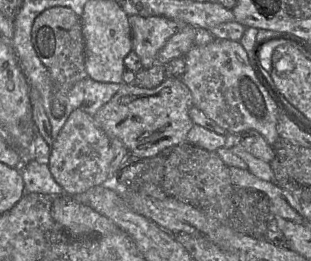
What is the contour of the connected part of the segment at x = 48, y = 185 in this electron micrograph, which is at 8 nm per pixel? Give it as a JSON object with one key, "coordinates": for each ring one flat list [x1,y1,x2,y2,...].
{"coordinates":[[24,161,19,170,26,193,40,193,47,196,64,194,62,187,53,178,46,161]]}

